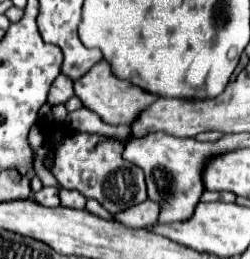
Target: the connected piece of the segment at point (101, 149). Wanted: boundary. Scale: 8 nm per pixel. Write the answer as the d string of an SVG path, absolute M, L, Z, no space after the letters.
M67 131L63 141L55 147L51 173L61 187L79 191L87 199L97 199L109 213L125 211L147 199L147 187L143 171L121 157L123 145L117 139L107 139L101 135L73 133Z

